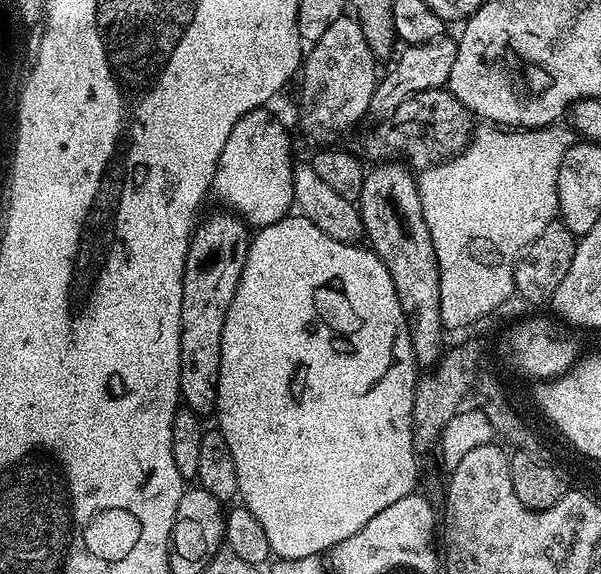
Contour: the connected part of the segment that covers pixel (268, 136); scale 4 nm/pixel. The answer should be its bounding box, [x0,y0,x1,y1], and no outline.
[213,108,293,228]

